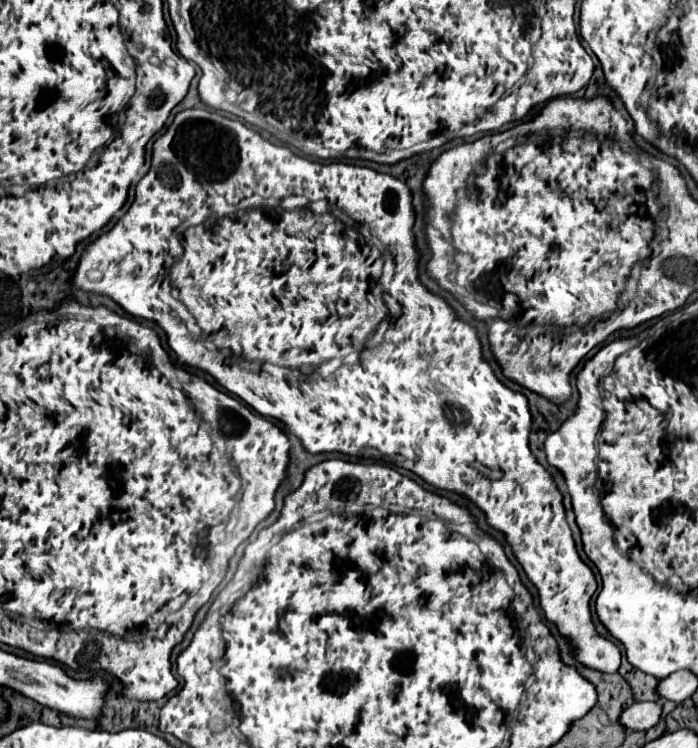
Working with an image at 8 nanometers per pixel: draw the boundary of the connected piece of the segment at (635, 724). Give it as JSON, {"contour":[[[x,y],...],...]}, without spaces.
{"contour":[[[634,702],[624,710],[620,722],[628,730],[648,730],[658,724],[662,716],[662,704],[658,702]]]}

